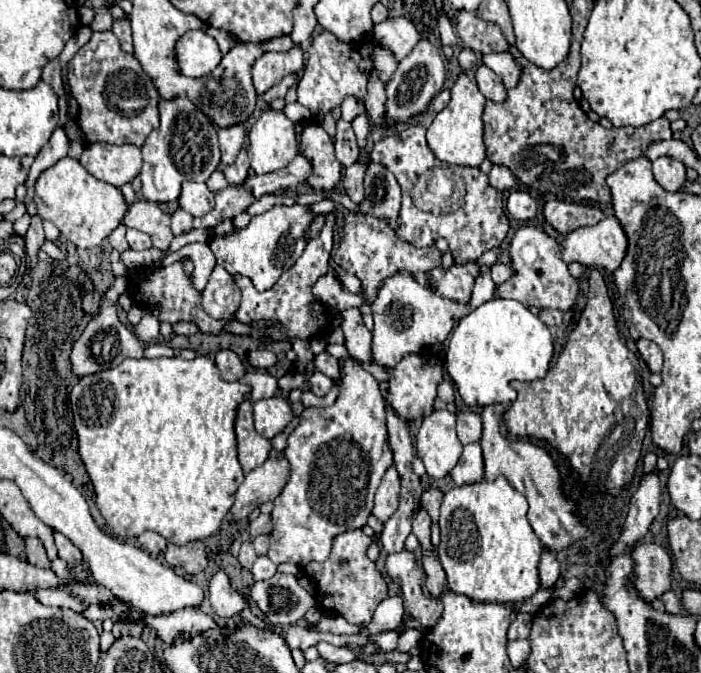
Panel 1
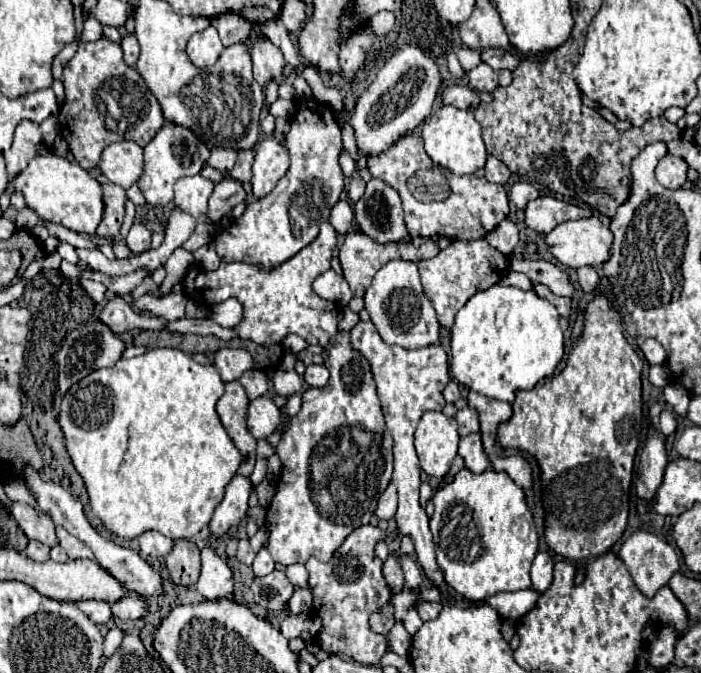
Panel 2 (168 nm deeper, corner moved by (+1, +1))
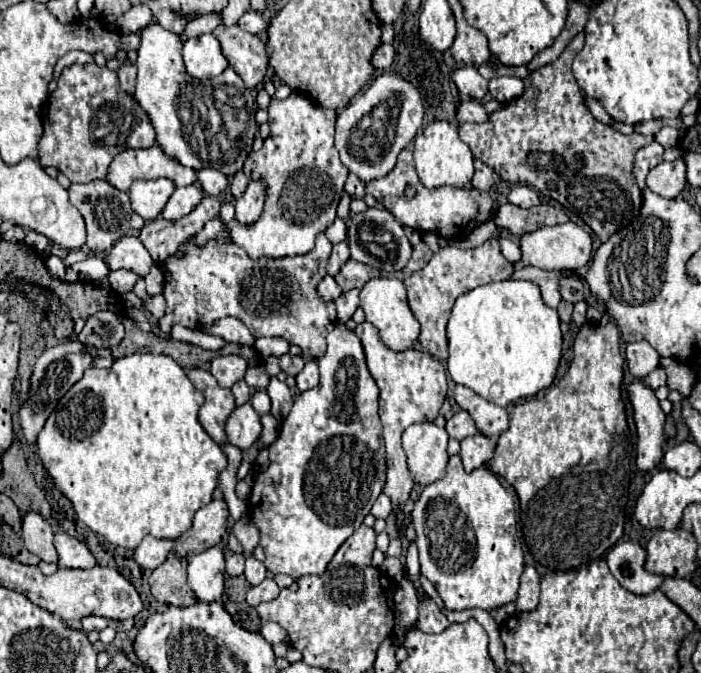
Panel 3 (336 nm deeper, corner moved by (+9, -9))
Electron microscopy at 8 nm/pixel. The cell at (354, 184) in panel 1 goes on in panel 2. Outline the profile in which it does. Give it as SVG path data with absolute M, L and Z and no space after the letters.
M354 173L354 175L350 177L350 181L348 181L348 197L350 197L352 203L356 203L356 201L362 197L364 187L366 187L366 183L362 181L362 177L360 177L358 173Z

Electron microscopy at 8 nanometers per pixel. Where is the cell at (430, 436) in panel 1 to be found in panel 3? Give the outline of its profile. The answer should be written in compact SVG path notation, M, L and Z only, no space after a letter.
M414 423L402 435L408 471L414 483L430 485L446 475L448 435L434 423Z

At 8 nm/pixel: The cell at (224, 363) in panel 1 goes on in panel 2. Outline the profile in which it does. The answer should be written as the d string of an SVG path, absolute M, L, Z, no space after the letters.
M220 349L216 351L214 365L222 381L236 381L248 369L252 369L252 357L246 349Z

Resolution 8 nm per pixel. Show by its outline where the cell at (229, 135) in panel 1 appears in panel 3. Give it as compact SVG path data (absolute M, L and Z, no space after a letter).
M200 169L198 171L198 183L202 185L202 191L206 195L214 195L214 197L218 197L228 187L226 175L222 175L216 169Z

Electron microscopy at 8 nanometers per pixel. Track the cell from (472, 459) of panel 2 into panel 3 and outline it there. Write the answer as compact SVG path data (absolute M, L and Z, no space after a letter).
M476 433L472 437L462 439L460 441L460 457L462 457L464 469L472 471L472 469L484 467L492 459L494 449L496 449L494 439L486 437L482 433Z

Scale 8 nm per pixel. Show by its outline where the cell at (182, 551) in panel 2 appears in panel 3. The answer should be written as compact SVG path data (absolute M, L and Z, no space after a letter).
M170 555L150 575L150 591L156 601L168 605L194 605L198 599L186 583L186 559Z

